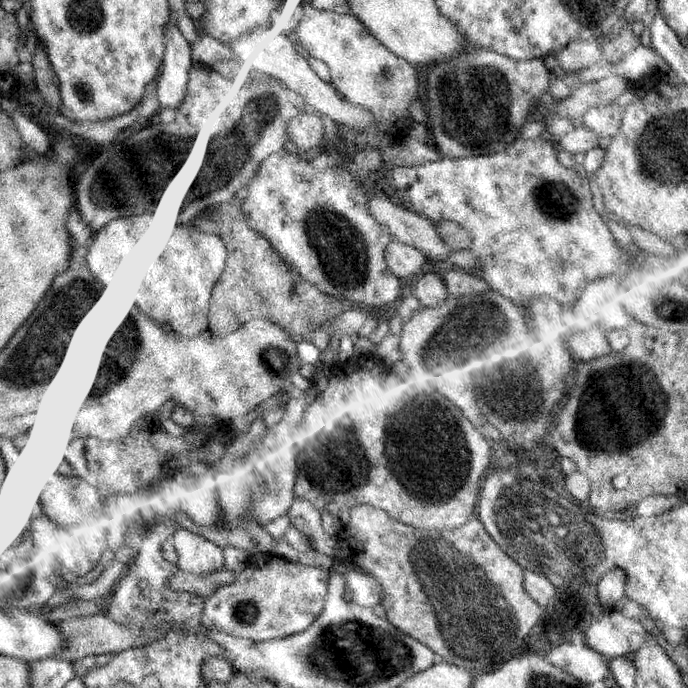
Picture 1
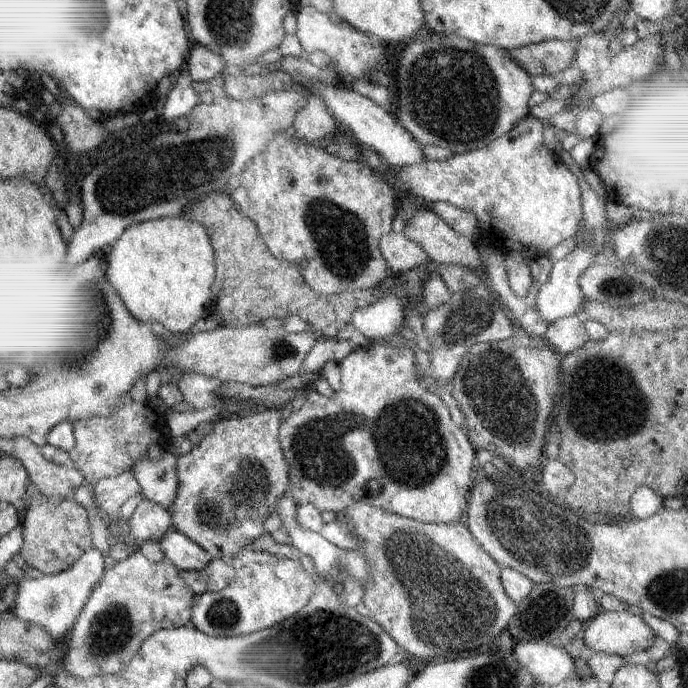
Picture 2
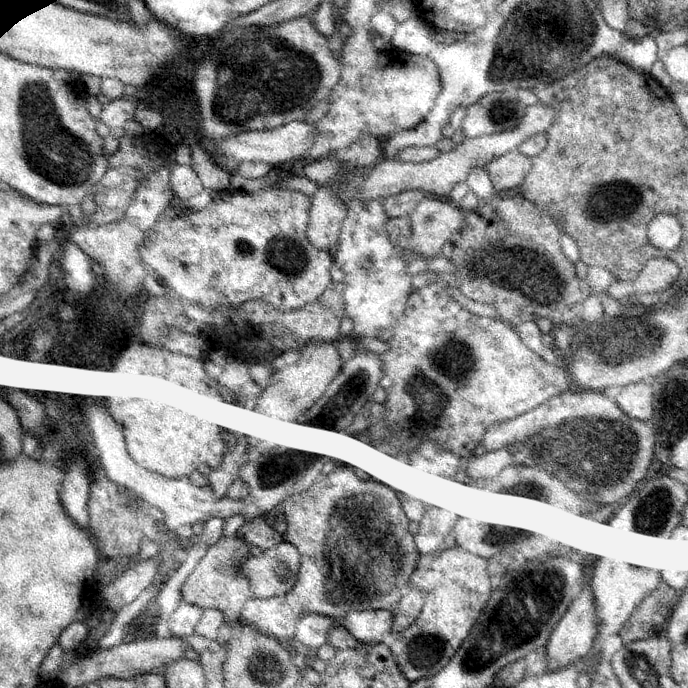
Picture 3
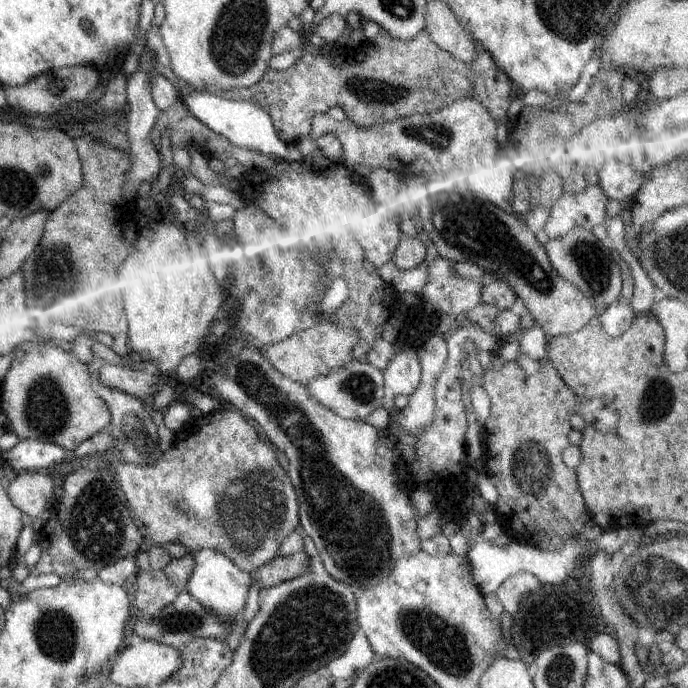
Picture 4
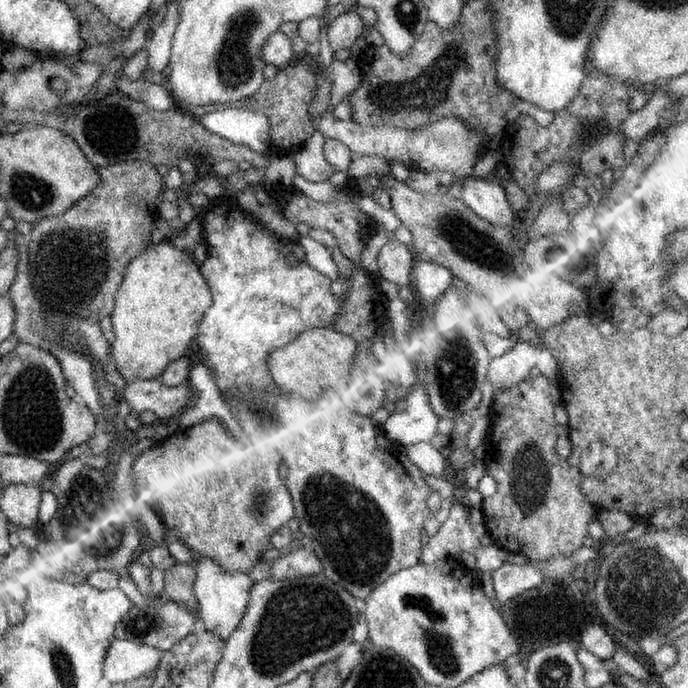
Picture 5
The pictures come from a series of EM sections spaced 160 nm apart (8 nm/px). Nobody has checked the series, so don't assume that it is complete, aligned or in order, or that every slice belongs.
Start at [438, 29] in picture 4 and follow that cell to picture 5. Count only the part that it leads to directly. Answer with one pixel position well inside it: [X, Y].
[442, 5]

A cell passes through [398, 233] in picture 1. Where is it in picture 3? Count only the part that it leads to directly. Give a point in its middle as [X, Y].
[388, 179]

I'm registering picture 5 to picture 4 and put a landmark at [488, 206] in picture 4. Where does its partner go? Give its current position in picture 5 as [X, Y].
[474, 213]

